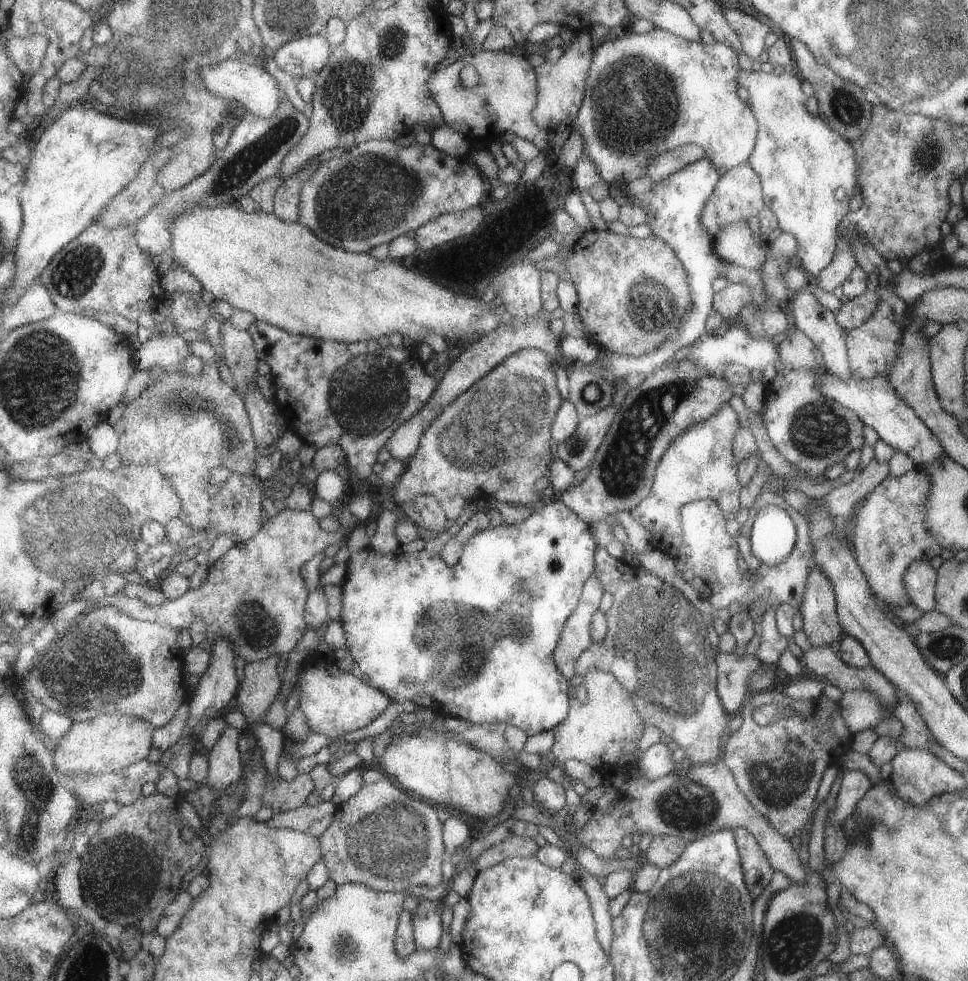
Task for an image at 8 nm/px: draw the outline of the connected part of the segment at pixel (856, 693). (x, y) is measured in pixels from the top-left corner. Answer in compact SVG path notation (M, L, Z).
M861 689L843 691L842 698L838 703L840 714L853 735L868 727L873 728L880 719L890 716L881 708L881 703L874 694L869 693L868 691L862 691Z

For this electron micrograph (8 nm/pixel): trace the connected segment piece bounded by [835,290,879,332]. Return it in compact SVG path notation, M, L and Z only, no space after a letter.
M877 290L868 291L853 299L843 301L843 305L835 312L835 317L845 332L860 326L874 312L877 302Z

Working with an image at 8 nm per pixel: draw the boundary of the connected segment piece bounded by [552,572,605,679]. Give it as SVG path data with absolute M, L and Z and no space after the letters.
M596 572L592 573L583 584L579 603L565 622L557 647L552 653L556 668L564 678L577 677L575 662L592 643L589 631L591 620L600 608L604 593L599 576Z

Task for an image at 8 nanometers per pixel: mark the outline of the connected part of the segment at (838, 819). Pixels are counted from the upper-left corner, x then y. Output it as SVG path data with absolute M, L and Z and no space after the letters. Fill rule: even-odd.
M843 771L842 784L834 802L834 809L829 812L832 825L842 825L871 786L869 776L865 772Z

